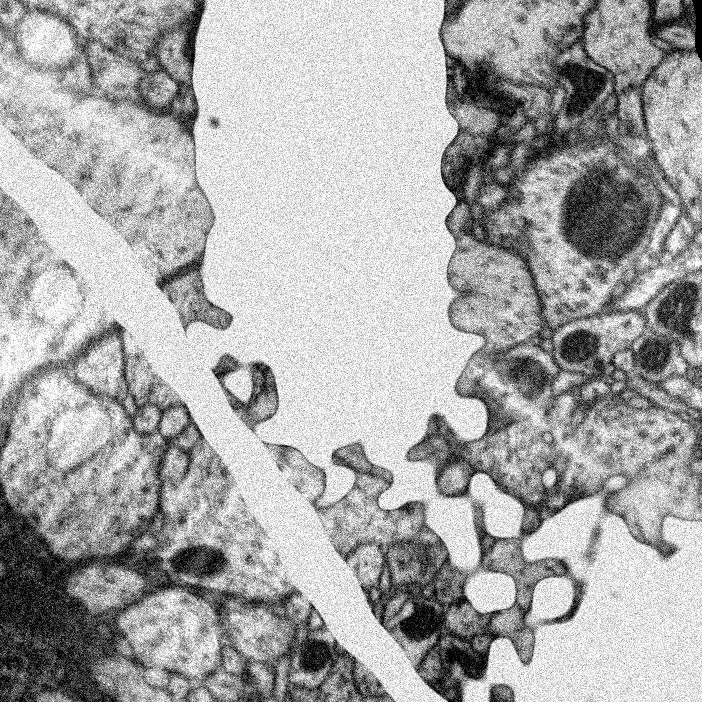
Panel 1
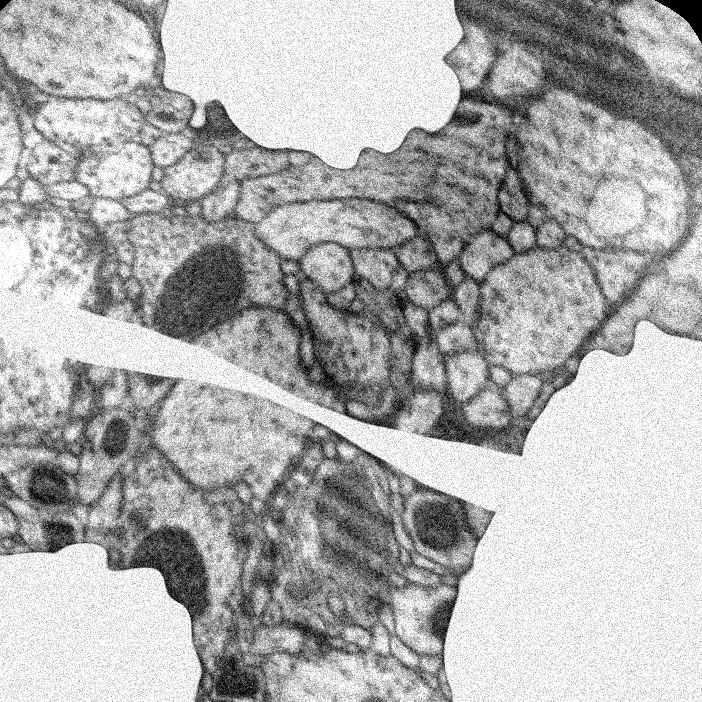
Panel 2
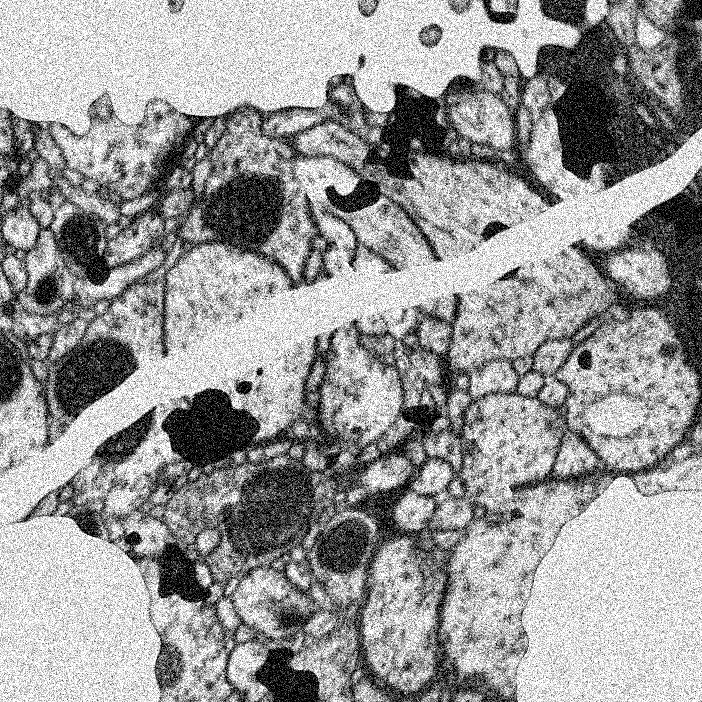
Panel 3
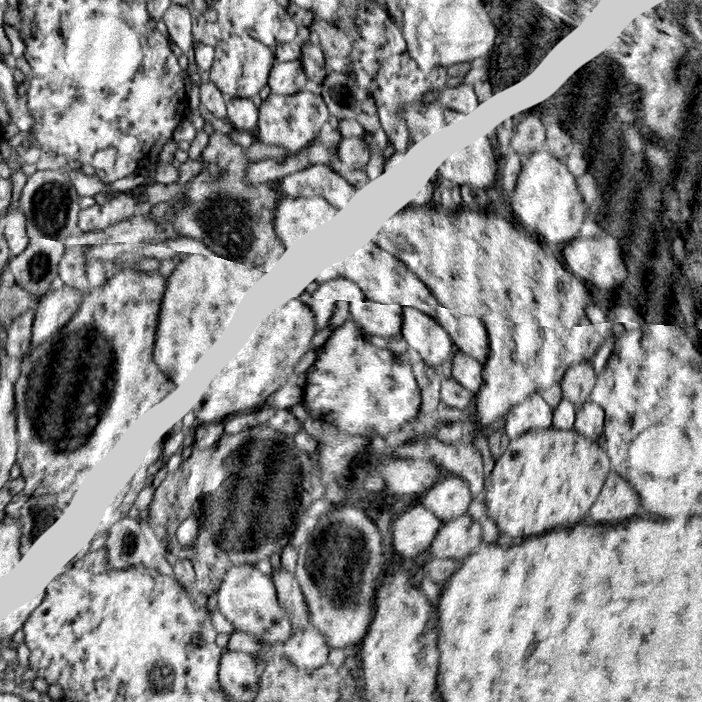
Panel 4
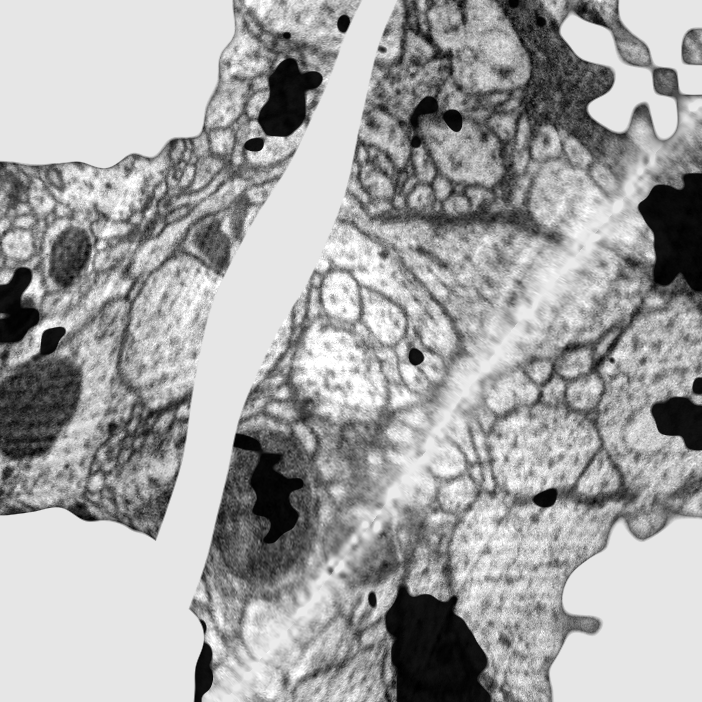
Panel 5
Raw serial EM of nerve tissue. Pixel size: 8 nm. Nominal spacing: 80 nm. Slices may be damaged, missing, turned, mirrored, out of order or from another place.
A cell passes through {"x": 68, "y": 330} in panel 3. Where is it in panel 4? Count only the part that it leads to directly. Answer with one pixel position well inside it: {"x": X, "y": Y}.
{"x": 56, "y": 309}

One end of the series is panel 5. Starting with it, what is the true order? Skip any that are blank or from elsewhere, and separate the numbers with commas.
5, 4, 3, 2, 1

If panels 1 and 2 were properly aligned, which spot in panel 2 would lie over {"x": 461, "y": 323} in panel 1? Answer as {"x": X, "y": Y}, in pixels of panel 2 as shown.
{"x": 236, "y": 354}

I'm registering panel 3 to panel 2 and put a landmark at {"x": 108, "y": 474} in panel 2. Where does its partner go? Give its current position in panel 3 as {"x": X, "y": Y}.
{"x": 130, "y": 262}

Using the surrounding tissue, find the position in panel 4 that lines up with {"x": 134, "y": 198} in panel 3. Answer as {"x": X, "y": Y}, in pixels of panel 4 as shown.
{"x": 114, "y": 176}

